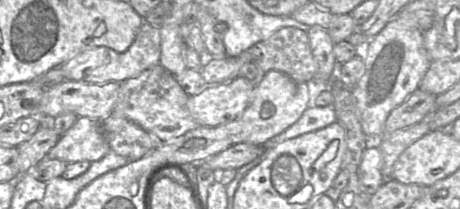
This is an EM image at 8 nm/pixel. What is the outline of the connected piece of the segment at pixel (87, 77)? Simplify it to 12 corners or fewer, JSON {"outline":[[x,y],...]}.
{"outline":[[144,22],[118,53],[100,46],[60,68],[66,80],[122,83],[159,64],[160,28]]}

